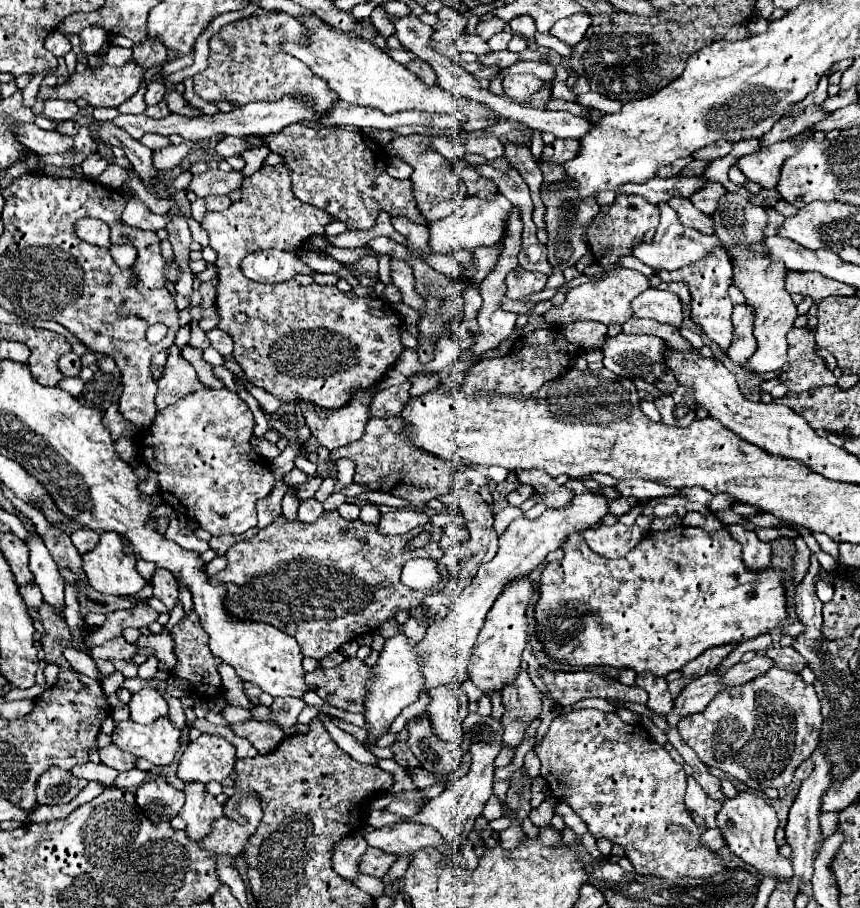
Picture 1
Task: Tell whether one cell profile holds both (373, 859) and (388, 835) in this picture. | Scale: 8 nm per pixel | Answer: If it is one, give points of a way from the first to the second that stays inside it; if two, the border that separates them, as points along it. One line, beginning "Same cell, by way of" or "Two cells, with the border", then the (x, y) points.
Two cells, with the border (368, 845), (383, 850), (383, 852), (398, 855), (398, 860), (389, 868), (387, 875), (381, 879)

